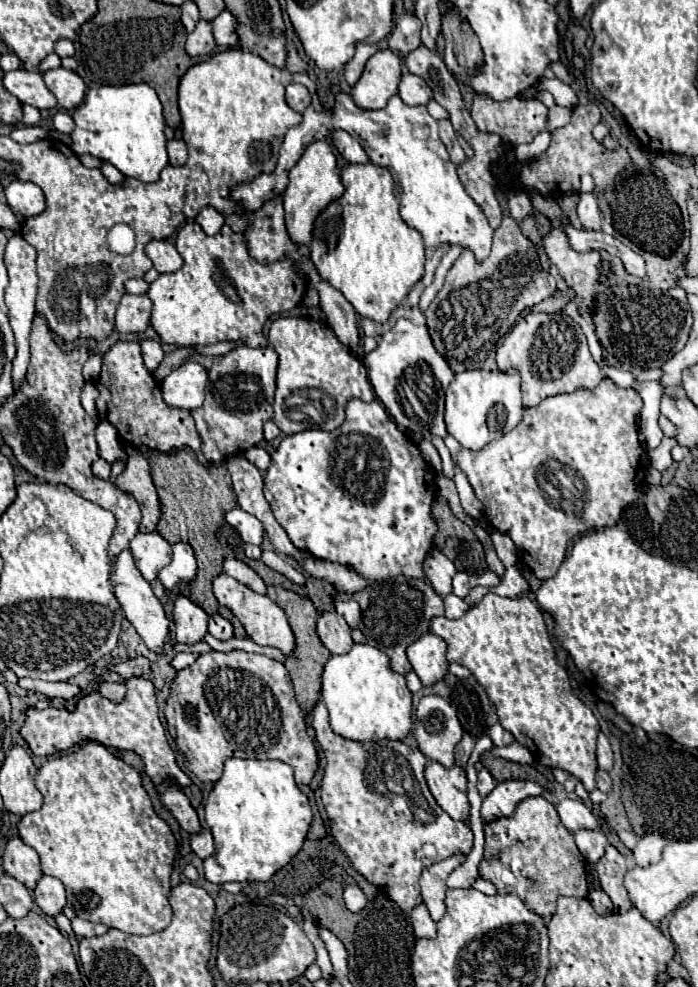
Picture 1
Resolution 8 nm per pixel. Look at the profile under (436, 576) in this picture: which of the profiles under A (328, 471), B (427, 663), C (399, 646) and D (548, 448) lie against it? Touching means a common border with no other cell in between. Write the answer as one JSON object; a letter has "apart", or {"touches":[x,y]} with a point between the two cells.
{"A":{"touches":[422,563]},"B":"apart","C":{"touches":[433,589]},"D":"apart"}

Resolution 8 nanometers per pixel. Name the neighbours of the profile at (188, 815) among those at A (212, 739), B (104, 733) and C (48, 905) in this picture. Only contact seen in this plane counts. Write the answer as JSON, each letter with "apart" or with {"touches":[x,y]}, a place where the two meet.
{"A":"apart","B":{"touches":[176,785]},"C":"apart"}

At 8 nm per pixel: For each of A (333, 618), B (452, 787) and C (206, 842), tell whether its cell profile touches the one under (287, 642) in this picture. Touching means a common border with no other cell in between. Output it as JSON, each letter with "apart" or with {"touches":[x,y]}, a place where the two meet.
{"A":"apart","B":"apart","C":"apart"}

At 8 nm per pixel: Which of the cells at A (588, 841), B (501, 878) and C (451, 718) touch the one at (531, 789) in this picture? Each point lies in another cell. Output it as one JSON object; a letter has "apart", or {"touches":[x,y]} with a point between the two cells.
{"A":"apart","B":{"touches":[514,808]},"C":"apart"}

